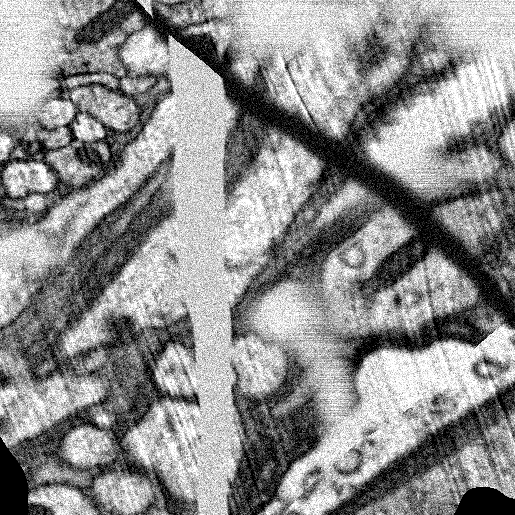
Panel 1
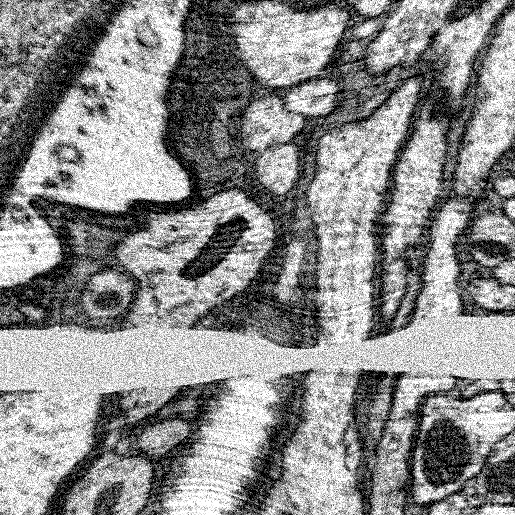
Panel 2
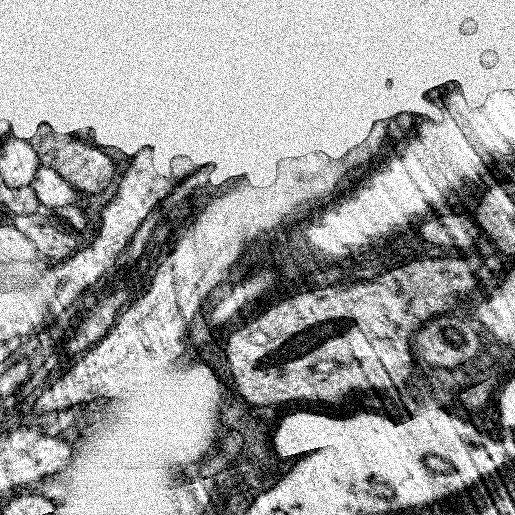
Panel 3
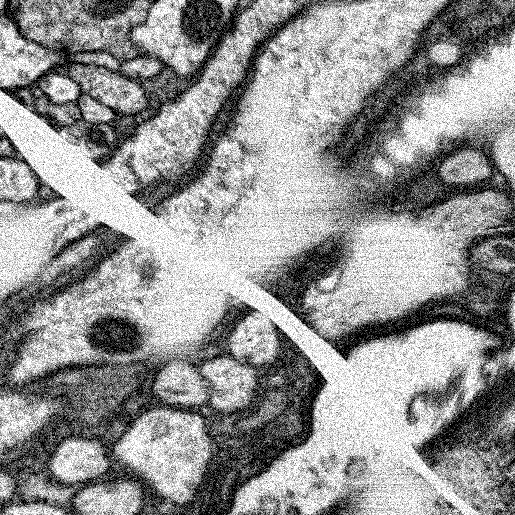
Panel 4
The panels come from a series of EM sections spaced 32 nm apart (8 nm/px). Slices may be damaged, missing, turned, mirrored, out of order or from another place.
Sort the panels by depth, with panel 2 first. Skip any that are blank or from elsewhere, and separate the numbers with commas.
2, 3, 1, 4

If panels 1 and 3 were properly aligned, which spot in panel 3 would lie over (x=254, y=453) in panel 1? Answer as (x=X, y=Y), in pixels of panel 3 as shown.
(x=223, y=487)

